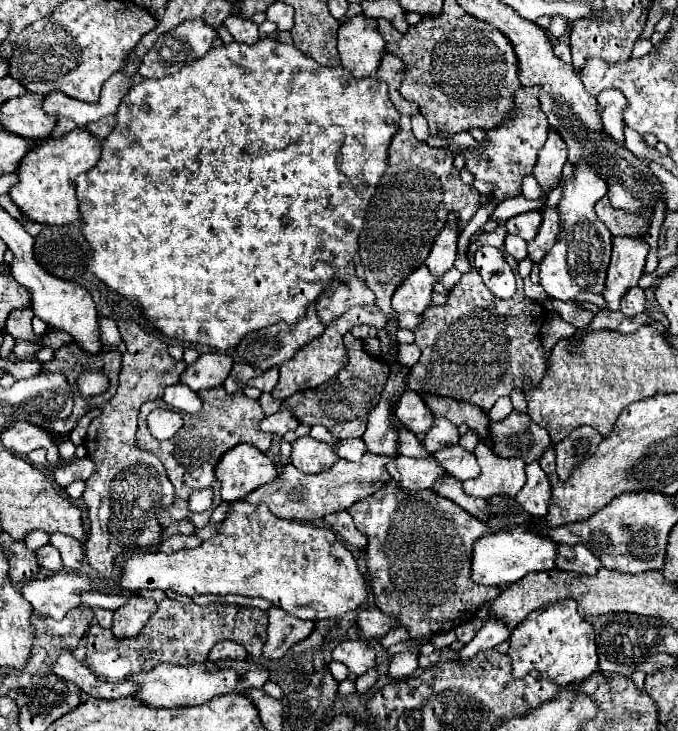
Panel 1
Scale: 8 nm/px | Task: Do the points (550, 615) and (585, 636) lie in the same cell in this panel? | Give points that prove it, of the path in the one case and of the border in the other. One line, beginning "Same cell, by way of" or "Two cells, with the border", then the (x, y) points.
Same cell, by way of (577, 631)

